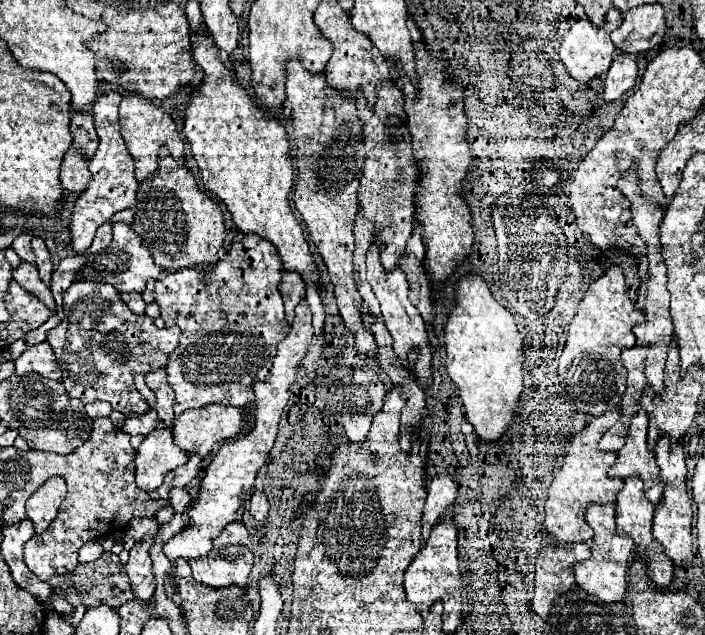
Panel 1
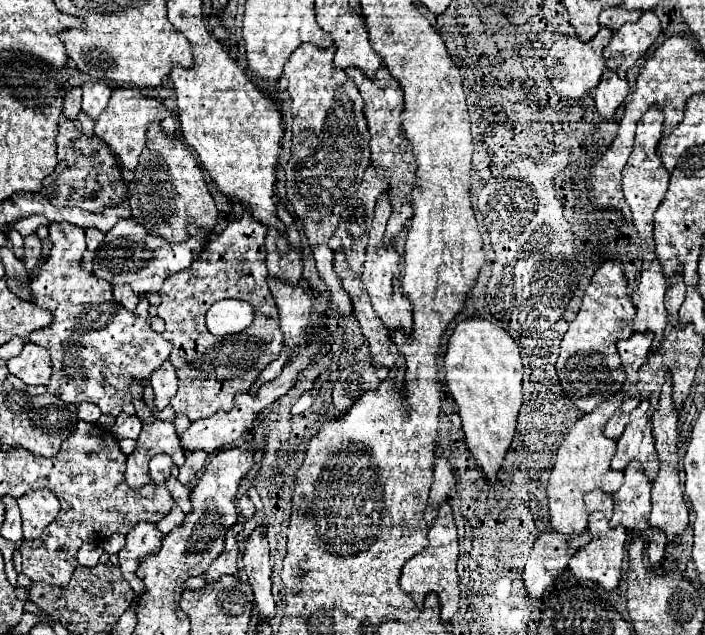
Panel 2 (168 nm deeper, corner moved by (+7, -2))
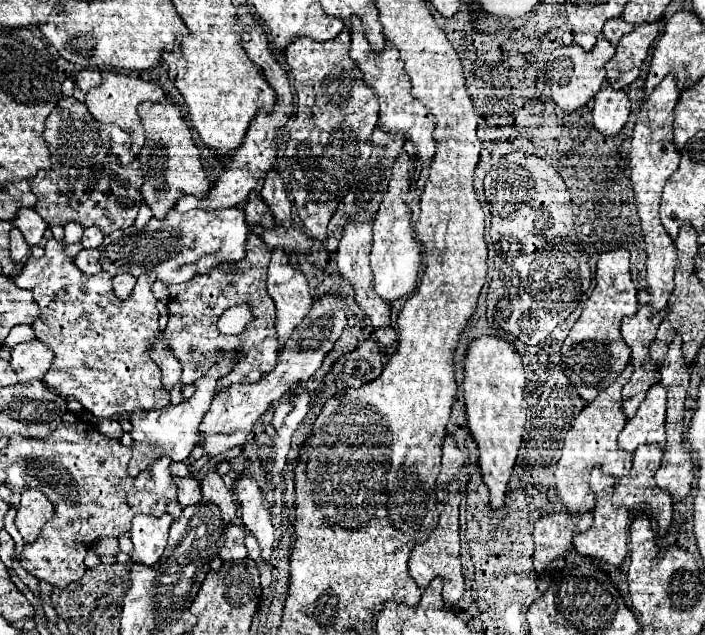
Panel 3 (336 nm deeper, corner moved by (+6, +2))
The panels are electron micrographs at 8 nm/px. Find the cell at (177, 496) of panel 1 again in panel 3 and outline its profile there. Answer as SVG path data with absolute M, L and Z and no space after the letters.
M192 475L186 477L176 477L174 479L178 485L178 501L182 507L196 505L200 501L200 481Z

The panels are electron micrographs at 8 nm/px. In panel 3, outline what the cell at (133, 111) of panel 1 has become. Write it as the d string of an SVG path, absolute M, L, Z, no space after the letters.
M106 69L106 71L102 71L102 83L86 93L86 107L90 109L90 113L94 115L96 121L120 125L134 139L132 151L140 153L140 149L144 145L144 127L142 127L142 123L138 119L136 107L142 101L162 101L162 99L164 99L164 91L156 83L144 81L138 75L122 75L122 73Z

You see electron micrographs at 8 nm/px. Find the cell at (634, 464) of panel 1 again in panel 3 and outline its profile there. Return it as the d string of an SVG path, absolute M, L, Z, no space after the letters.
M656 383L650 387L646 399L640 403L636 415L626 421L626 427L620 433L618 445L622 451L636 451L638 445L658 443L662 449L666 447L666 389Z

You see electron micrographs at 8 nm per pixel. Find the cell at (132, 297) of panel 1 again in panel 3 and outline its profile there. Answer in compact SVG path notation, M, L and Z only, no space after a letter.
M122 273L122 275L114 275L112 283L114 283L116 295L120 295L120 299L128 299L134 285L136 285L136 277L130 273Z

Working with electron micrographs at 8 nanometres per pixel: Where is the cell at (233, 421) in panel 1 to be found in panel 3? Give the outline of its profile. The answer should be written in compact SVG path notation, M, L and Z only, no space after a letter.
M328 293L322 299L318 299L312 305L306 319L294 329L292 337L284 343L282 351L278 353L278 363L270 373L262 375L262 379L258 379L256 383L234 383L234 385L226 387L214 395L212 405L210 405L204 421L200 425L202 435L234 433L238 429L250 431L252 425L256 423L256 419L268 409L268 405L272 405L284 393L288 393L294 383L310 379L320 369L326 353L334 347L334 343L342 335L346 321L348 321L346 297L336 295L336 293Z

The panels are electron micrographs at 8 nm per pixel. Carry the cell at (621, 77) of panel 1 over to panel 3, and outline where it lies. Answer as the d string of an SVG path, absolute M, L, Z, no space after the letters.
M604 87L594 97L592 107L592 125L604 137L616 135L628 121L630 115L630 101L624 91L614 91Z

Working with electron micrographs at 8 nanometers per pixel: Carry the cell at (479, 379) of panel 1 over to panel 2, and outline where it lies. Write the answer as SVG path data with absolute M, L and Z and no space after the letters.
M467 317L457 323L447 343L445 381L459 405L459 417L469 451L489 481L495 481L497 469L513 441L517 415L523 405L523 363L513 337L487 319Z

